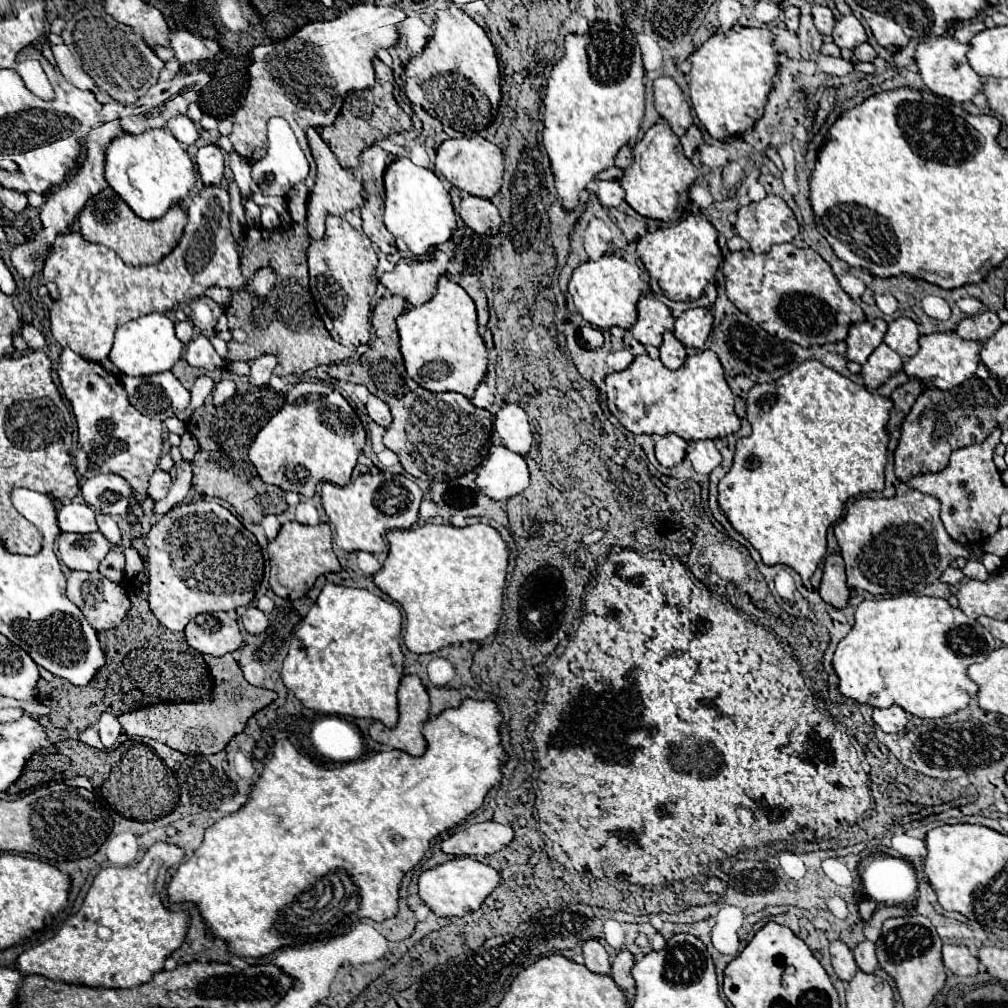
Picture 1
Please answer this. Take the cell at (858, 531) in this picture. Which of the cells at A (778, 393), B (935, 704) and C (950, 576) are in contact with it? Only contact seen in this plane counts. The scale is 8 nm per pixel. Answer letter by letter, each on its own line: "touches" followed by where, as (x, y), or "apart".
A: touches (841, 516)
B: touches (901, 594)
C: touches (942, 571)

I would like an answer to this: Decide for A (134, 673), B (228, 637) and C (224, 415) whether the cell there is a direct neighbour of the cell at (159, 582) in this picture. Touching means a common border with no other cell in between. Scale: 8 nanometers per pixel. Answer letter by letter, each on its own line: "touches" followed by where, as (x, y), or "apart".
A: touches (154, 615)
B: touches (203, 612)
C: touches (218, 500)

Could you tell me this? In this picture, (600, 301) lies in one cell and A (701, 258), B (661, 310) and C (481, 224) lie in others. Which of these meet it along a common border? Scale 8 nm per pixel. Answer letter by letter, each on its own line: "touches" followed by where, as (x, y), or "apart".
A: touches (648, 274)
B: touches (637, 311)
C: apart

